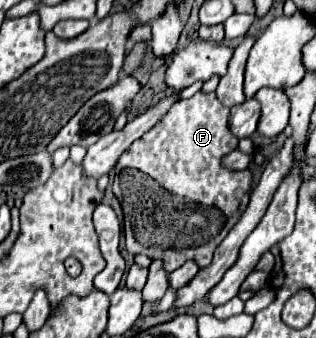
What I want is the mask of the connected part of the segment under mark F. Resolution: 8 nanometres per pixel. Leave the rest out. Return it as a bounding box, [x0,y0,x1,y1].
[113,92,251,272]

